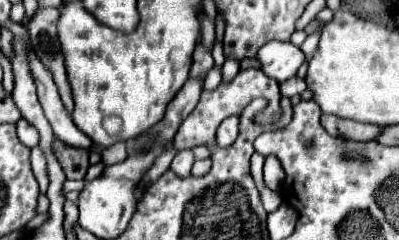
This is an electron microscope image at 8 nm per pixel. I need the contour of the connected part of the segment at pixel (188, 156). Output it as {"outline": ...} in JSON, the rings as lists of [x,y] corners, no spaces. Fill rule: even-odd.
{"outline":[[[184,149],[184,151],[178,151],[178,153],[176,153],[176,157],[172,159],[170,169],[172,169],[176,175],[186,177],[186,175],[190,175],[192,165],[194,165],[194,153],[192,153],[192,149]]]}

